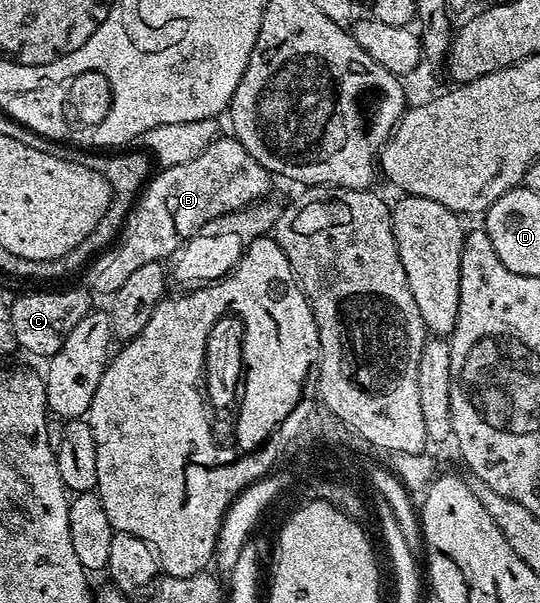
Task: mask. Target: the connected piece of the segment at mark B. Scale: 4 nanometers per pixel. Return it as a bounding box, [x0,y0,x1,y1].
[85,135,272,294]

